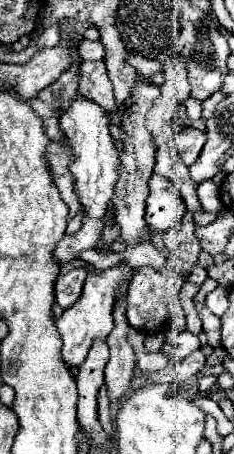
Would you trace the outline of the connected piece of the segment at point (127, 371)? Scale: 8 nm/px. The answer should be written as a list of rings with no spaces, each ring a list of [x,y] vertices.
[[[125,299],[117,301],[113,317],[115,317],[115,329],[107,337],[111,357],[105,367],[105,385],[111,399],[121,399],[127,395],[131,387],[133,367],[137,361],[131,345],[127,343],[129,323],[125,321]]]

